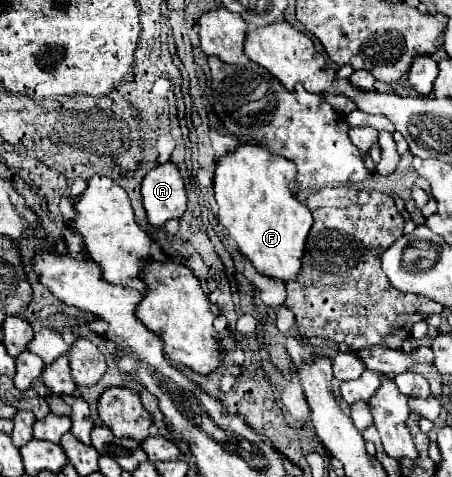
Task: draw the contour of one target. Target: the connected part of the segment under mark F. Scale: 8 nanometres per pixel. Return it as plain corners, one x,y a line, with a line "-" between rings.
240,143
216,161
214,191
218,219
228,229
240,251
252,261
258,273
288,281
300,273
306,235
312,227
312,213
292,195
288,183
296,177
296,165
272,155
256,143

